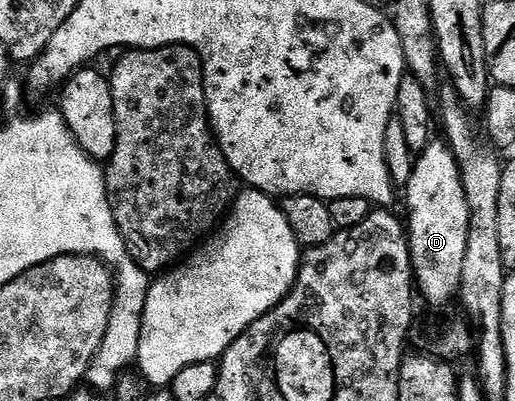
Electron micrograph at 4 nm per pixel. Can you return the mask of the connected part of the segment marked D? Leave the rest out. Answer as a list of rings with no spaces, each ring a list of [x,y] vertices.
[[[432,140],[431,144],[425,147],[425,151],[418,154],[413,167],[413,179],[409,179],[405,190],[407,196],[407,209],[411,214],[405,217],[405,228],[408,238],[411,242],[411,266],[415,269],[415,283],[418,292],[431,305],[447,305],[450,301],[454,302],[459,296],[459,288],[461,287],[461,263],[465,263],[465,243],[469,243],[469,203],[465,199],[465,187],[463,181],[459,177],[459,165],[455,162],[455,157],[451,153],[450,147],[442,140]]]

